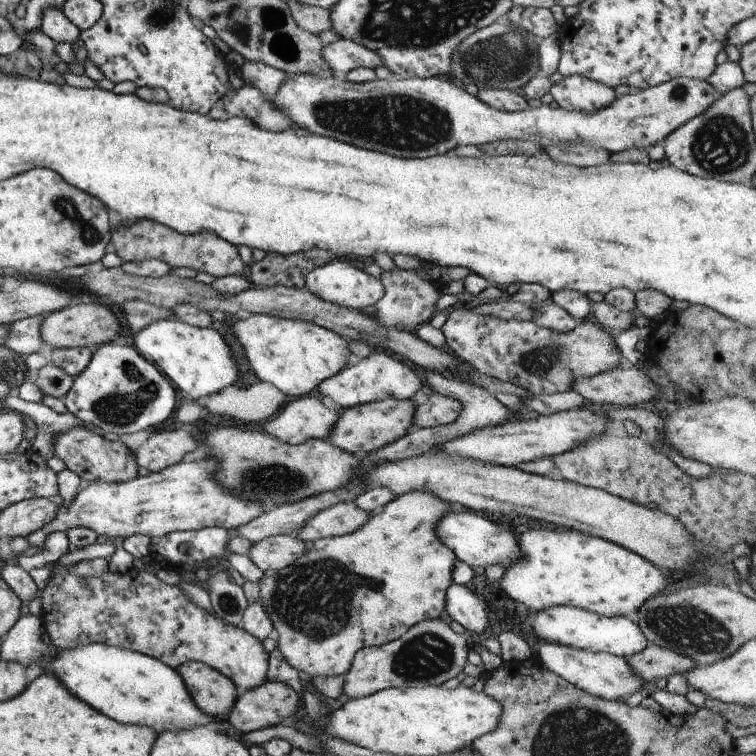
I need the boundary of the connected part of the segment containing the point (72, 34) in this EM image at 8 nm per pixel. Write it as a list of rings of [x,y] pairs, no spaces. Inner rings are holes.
[[[48,7],[43,10],[42,29],[45,34],[58,43],[69,42],[80,45],[82,31],[68,20],[62,9]]]

